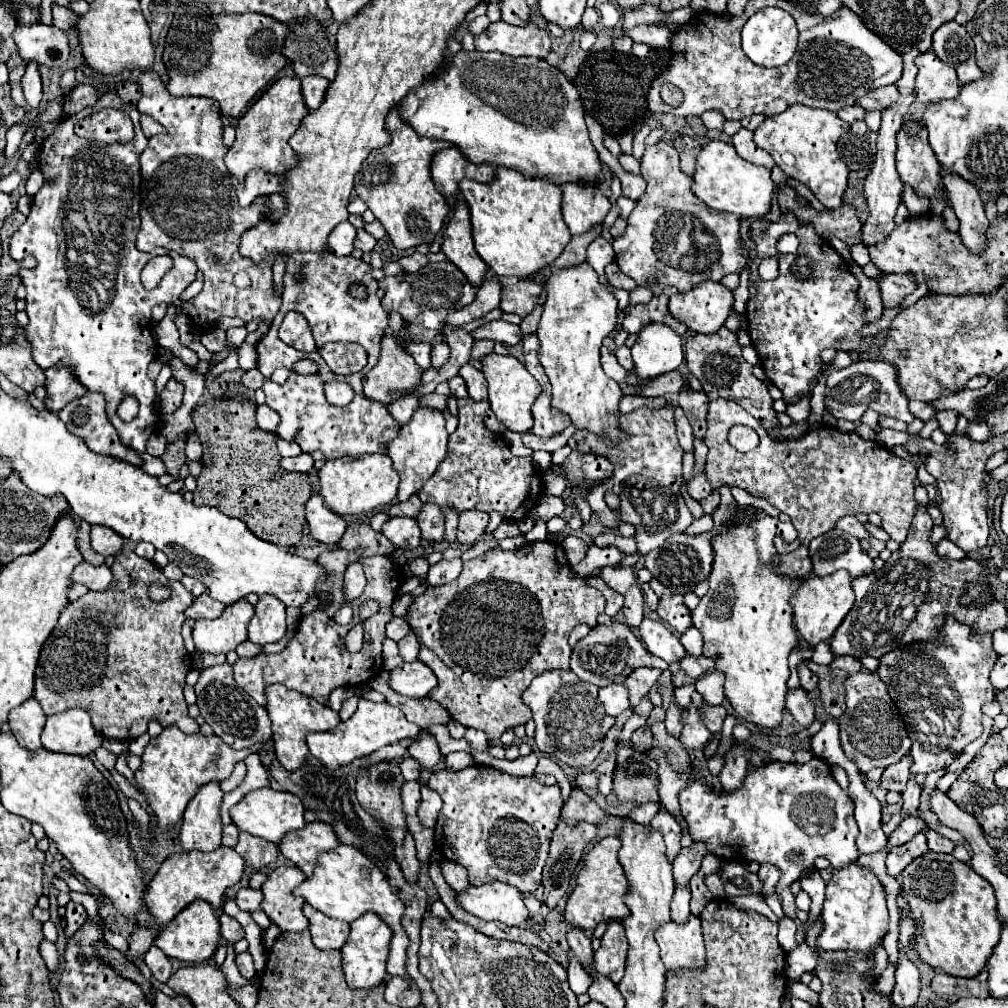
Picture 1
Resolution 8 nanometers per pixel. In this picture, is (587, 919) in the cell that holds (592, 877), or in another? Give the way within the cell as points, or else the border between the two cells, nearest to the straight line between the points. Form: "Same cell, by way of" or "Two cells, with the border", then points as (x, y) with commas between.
Same cell, by way of (584, 901)

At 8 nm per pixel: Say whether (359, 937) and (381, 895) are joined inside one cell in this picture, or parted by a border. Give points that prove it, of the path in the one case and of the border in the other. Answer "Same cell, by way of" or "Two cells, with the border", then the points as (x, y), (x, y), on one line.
Two cells, with the border (349, 924), (353, 923), (364, 913), (373, 911), (392, 929), (393, 937), (386, 961), (386, 971), (389, 973), (389, 976)

